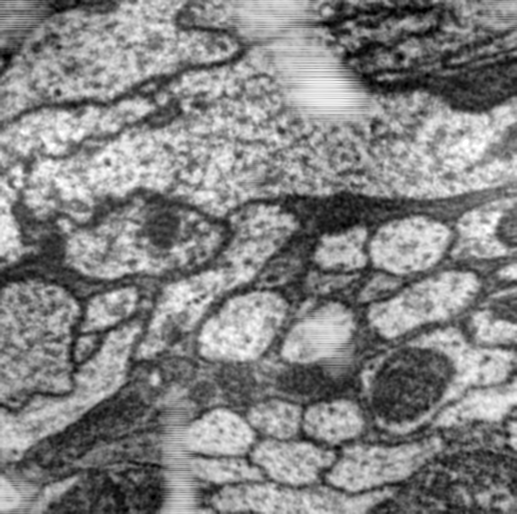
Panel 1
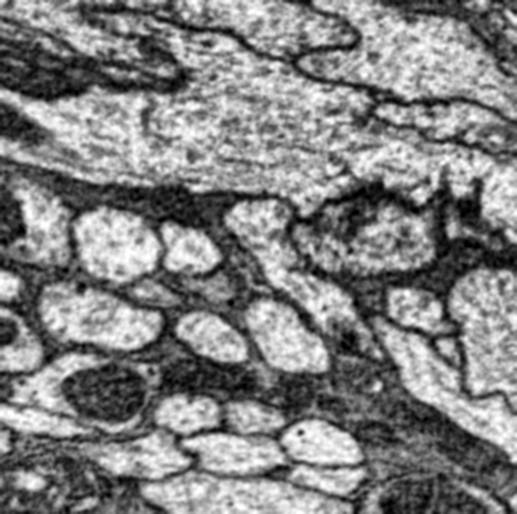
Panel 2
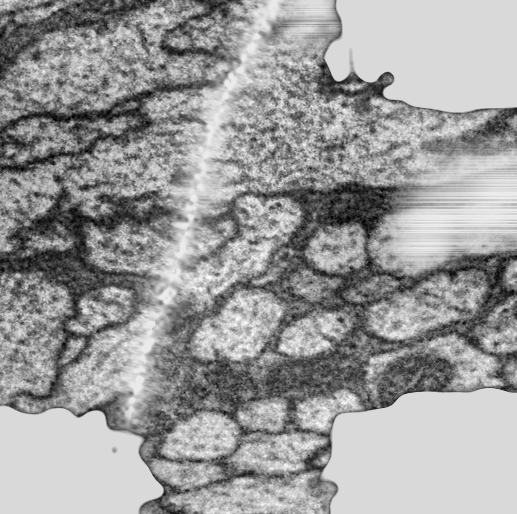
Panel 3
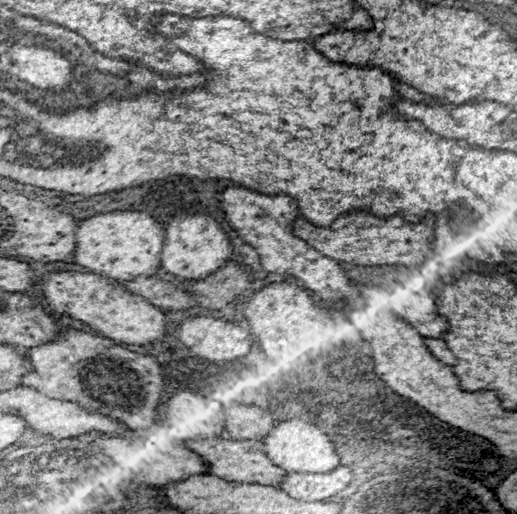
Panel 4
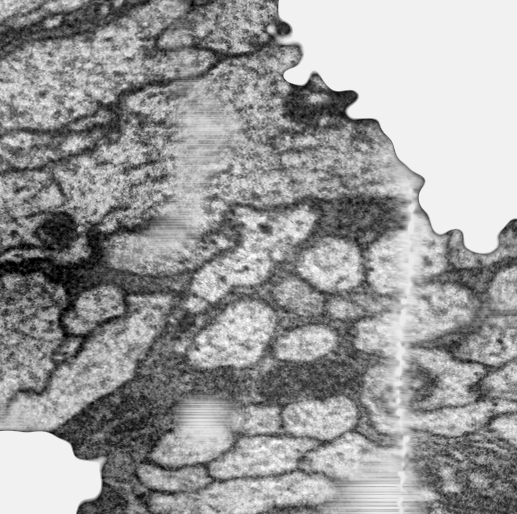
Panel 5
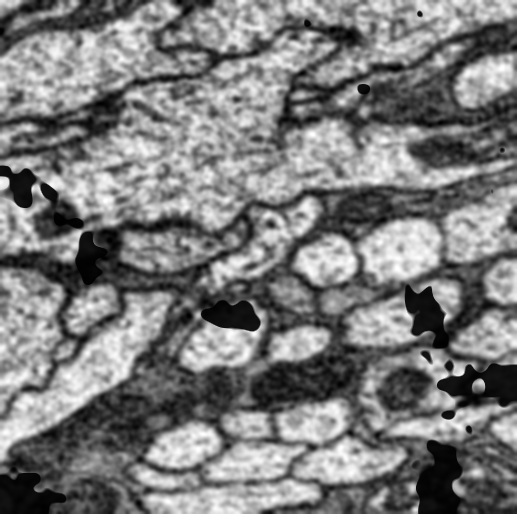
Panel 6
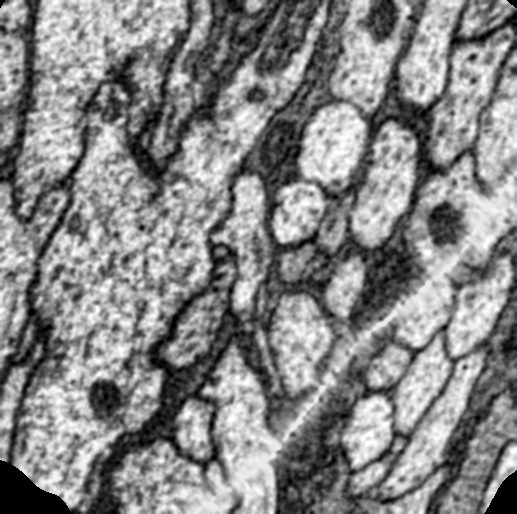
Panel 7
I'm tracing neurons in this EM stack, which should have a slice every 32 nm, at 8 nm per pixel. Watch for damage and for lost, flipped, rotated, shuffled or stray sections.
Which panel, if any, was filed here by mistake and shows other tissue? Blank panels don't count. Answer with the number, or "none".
none

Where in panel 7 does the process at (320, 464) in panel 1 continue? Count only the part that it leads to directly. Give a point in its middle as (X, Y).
(414, 395)

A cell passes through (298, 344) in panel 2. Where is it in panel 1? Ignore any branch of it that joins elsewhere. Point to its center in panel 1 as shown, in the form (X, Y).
(244, 328)

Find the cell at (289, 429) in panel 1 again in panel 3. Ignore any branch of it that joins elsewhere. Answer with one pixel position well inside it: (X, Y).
(271, 416)

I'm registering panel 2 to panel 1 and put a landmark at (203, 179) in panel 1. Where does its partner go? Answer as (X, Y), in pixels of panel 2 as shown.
(322, 173)

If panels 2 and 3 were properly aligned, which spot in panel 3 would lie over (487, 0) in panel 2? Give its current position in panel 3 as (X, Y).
(20, 11)

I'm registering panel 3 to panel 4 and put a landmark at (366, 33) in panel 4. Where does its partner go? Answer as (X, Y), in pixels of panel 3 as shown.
(168, 55)

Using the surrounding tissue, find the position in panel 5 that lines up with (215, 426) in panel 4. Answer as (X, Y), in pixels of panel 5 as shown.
(296, 424)

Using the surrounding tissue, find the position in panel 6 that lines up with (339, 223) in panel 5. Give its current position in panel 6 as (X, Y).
(336, 216)

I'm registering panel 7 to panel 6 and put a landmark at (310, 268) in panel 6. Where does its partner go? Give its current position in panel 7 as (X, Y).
(294, 226)

